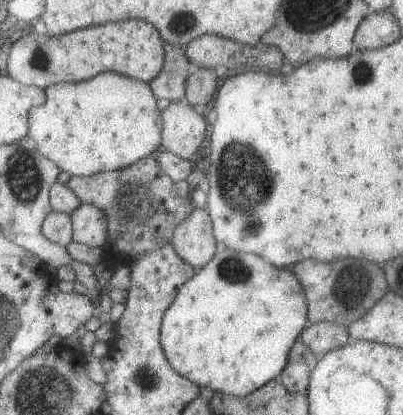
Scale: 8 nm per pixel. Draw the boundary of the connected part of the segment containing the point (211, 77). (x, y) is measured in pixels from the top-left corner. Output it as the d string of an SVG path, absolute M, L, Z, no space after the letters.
M199 67L188 77L185 101L194 108L206 111L208 102L218 90L218 79L214 68Z

